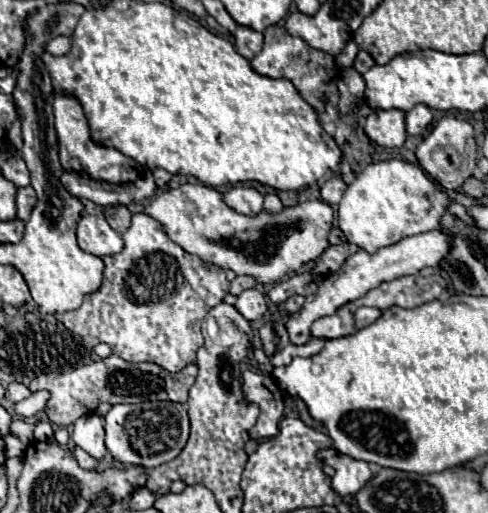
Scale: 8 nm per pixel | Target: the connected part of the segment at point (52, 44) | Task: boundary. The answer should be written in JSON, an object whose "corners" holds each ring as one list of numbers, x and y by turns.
{"corners":[[56,36,54,40,50,40,50,42,46,44,46,50,48,50,50,54,54,54,54,56,66,54,68,48,70,48,70,38,68,38,68,36]]}

